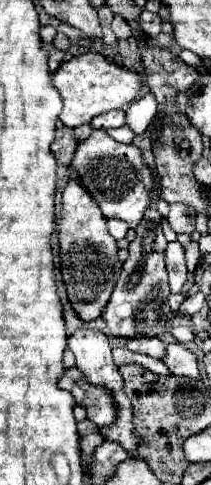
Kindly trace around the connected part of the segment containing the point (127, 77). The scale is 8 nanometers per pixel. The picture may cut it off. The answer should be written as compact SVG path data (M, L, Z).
M84 52L62 62L58 70L52 74L52 82L64 100L60 120L68 128L90 124L96 116L104 112L124 108L128 102L136 100L140 88L140 76L136 72L108 62L106 56L98 52Z

